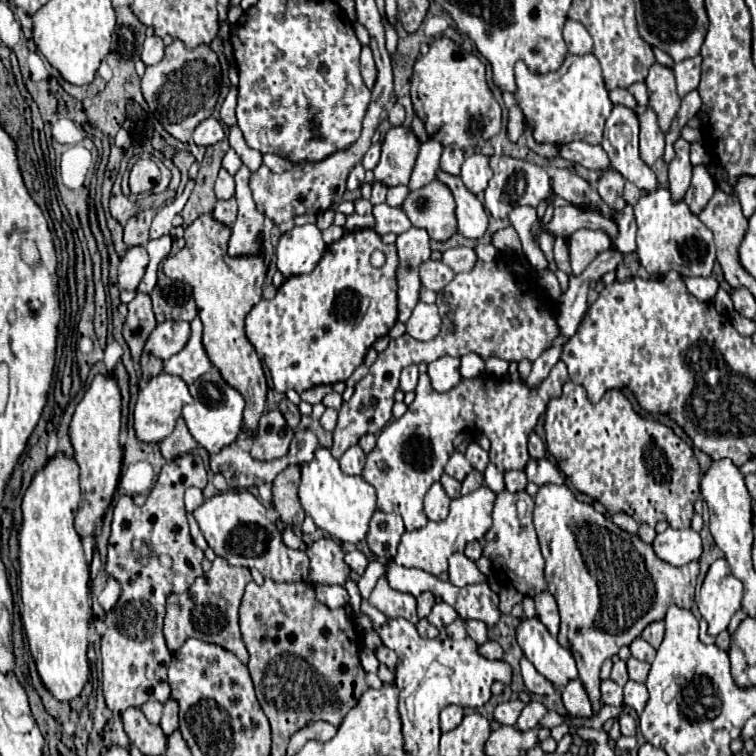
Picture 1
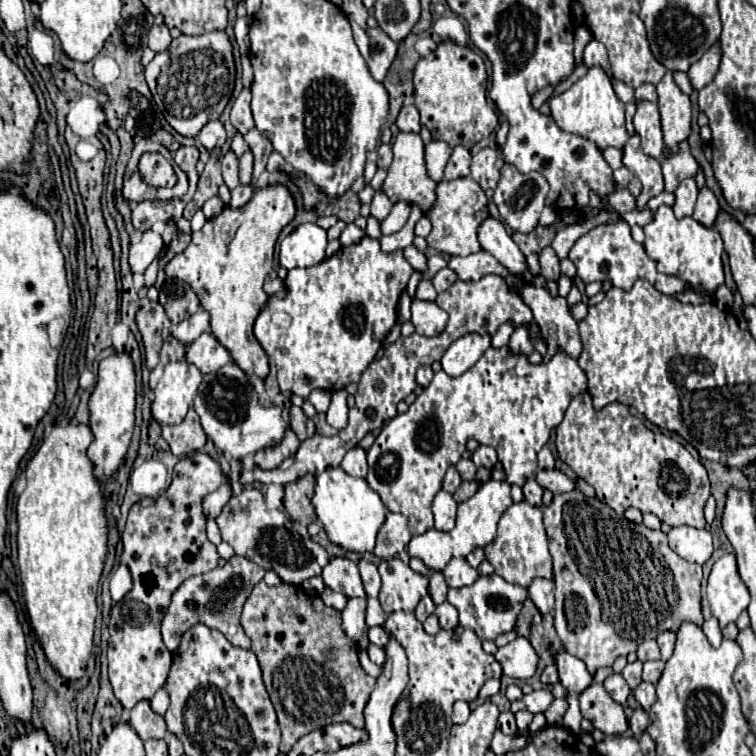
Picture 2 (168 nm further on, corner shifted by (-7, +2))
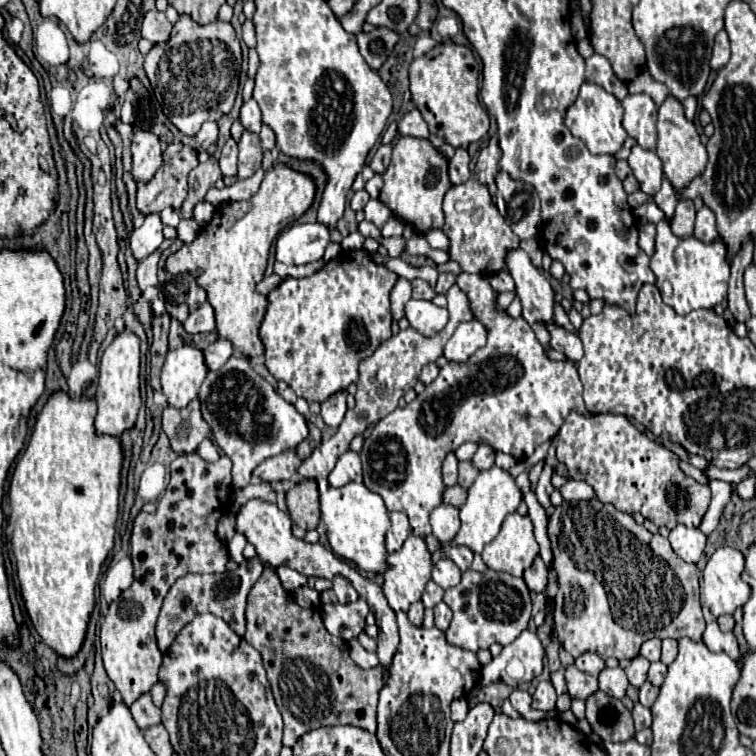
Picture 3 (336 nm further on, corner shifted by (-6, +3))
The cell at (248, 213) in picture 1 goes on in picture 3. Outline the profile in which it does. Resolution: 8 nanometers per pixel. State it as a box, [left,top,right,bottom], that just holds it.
[238,132,262,178]

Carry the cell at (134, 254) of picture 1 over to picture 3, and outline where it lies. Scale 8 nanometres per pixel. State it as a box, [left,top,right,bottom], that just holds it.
[130,214,164,262]

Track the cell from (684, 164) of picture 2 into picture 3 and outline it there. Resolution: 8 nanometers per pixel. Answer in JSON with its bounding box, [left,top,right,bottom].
[654,178,678,220]

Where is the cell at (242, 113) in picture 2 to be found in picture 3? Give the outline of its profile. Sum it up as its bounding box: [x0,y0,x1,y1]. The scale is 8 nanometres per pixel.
[240,98,262,134]

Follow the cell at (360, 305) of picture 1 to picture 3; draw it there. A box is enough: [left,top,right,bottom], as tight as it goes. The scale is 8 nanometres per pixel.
[260,248,398,402]

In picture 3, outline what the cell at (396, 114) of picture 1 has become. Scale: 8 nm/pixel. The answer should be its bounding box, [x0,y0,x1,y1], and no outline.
[398,108,428,138]

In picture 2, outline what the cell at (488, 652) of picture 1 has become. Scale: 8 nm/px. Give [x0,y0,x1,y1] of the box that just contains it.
[495,637,539,679]

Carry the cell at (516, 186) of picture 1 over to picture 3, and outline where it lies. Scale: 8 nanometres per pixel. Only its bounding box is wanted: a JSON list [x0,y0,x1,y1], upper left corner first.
[496,170,542,240]

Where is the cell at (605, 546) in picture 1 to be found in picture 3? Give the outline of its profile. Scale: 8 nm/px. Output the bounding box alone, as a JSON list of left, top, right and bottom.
[548,498,704,660]

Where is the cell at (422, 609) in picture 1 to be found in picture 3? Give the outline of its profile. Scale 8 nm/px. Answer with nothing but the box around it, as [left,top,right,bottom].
[408,602,424,626]

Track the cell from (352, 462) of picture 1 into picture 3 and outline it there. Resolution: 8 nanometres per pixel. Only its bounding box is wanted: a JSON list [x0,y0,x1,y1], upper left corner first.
[328,450,362,486]

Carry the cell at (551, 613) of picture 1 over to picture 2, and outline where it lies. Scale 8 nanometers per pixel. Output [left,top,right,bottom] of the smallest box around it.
[527,579,555,613]

